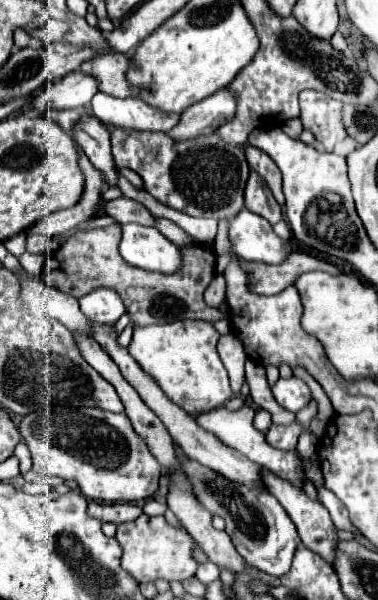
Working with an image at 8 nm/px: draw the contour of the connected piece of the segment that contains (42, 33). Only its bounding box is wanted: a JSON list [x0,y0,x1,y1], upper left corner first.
[29,19,67,45]

